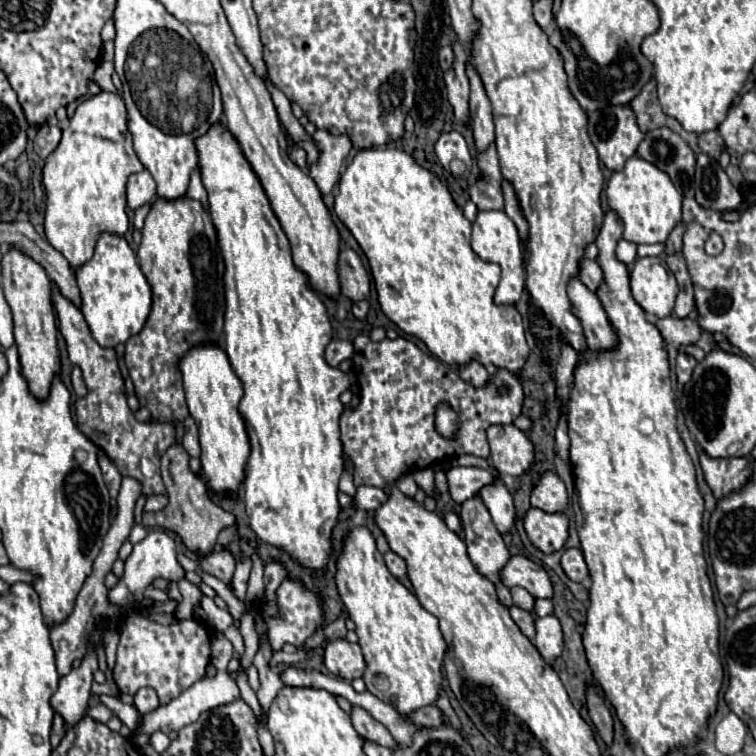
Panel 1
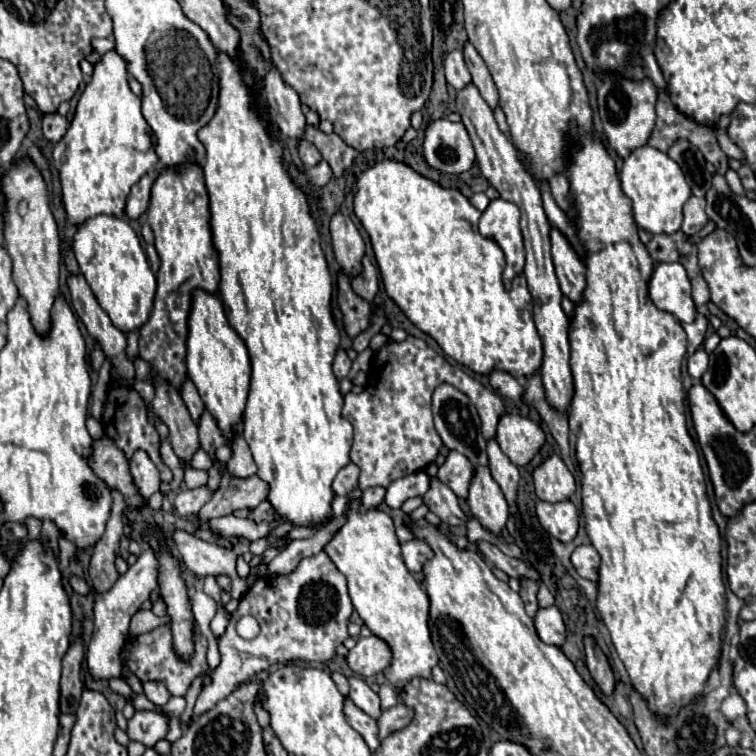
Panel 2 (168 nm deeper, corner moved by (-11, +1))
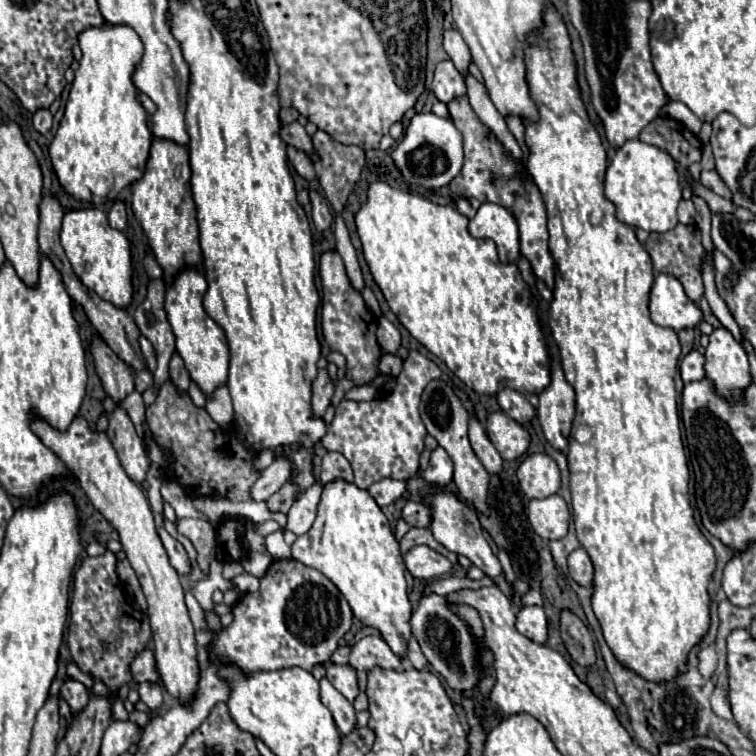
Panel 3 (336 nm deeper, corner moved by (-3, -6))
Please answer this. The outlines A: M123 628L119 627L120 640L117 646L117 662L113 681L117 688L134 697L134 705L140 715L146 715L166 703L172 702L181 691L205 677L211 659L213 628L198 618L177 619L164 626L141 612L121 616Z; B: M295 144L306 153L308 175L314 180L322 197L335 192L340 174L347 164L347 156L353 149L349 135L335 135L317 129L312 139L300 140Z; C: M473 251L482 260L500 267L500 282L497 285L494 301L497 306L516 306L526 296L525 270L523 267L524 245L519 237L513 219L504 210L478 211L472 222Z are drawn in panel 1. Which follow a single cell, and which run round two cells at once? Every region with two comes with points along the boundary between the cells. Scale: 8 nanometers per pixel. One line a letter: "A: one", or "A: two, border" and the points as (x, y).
A: two, border (134, 696), (142, 686), (149, 685), (156, 692), (160, 704)
B: two, border (312, 139), (317, 150), (317, 159), (308, 165)
C: one

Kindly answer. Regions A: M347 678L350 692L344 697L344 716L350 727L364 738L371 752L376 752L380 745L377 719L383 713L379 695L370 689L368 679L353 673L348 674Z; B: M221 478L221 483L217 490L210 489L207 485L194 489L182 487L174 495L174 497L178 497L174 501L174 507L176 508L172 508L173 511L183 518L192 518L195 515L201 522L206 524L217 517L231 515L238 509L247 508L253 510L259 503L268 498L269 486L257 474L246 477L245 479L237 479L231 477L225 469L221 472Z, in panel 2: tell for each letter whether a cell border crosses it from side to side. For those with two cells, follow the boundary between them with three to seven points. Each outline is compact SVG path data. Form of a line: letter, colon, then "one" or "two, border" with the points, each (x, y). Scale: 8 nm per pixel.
A: two, border (348, 695), (359, 708), (376, 720)
B: two, border (215, 490), (211, 497), (197, 511), (196, 515)

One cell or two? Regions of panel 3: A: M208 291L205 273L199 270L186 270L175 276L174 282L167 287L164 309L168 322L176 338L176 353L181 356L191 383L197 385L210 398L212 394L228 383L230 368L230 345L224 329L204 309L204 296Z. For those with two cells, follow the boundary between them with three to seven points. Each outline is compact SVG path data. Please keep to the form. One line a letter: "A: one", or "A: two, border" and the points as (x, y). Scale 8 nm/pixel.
A: one

